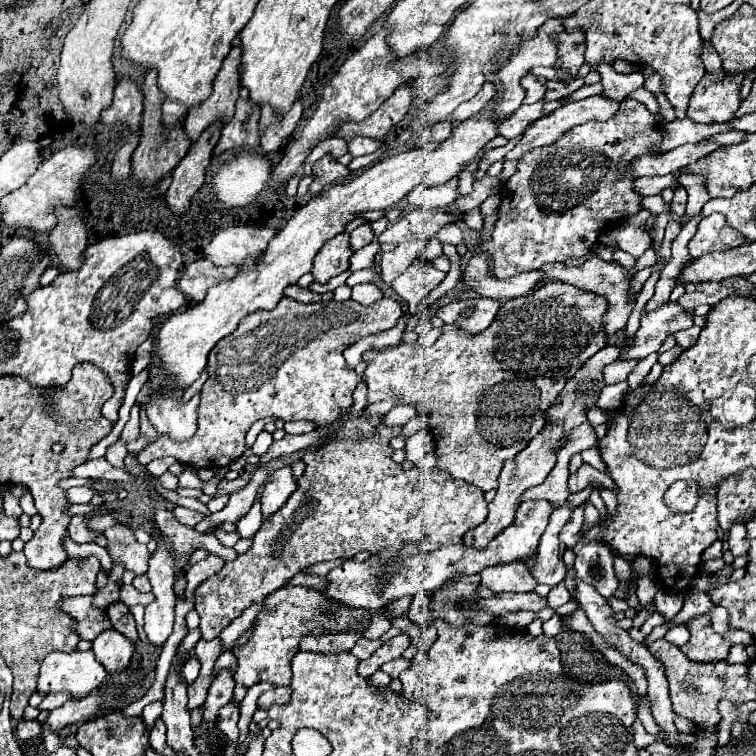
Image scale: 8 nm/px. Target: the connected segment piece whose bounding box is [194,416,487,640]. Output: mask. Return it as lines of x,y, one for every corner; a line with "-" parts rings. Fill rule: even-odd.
347,418
341,426
335,428
333,434
329,434
339,436
339,442
333,440
321,444
319,450
307,452
303,456
307,470
297,482
299,488
295,490
295,494
285,502
281,510
263,520
263,526
253,538
253,546
245,554
239,554
233,562
225,562
221,572
217,572
197,588
194,608
201,616
199,630
205,640
217,638
251,602
263,600
273,590
281,588
291,576
299,574
305,566
335,558
353,558
359,550
369,550
371,554
375,554
381,548
387,550
381,554
381,562
385,562
397,556
403,542
421,542
423,550
429,552
433,548
439,548
441,544
459,542
471,526
479,526
487,518
487,502
483,500
483,492
475,486
469,486
439,470
403,470
391,460
393,448
389,446
389,440
397,436
401,428
377,426
373,436
362,437
353,444
353,422
359,422
359,418

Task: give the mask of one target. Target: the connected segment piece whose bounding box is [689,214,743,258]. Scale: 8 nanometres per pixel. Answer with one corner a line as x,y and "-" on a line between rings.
711,214
707,218
703,218
699,222
699,228
697,228
697,234
691,238
689,242
689,254
693,258
701,256
703,252
713,252
713,250
729,250
729,248
735,248
735,246
741,246
743,244
743,238
735,238
735,240
729,240
725,236
725,230
727,230
727,222
725,222
725,216
721,214

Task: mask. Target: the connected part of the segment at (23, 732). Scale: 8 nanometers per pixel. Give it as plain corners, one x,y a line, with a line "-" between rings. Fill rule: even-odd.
19,720
17,722
17,736
21,740
37,738
41,734
41,722
39,720

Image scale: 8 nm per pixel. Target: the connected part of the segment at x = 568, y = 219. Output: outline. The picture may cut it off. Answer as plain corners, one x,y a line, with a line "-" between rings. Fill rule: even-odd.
627,98
619,104
613,118
605,122
589,120
573,126
555,144
525,154
517,164
517,172
503,186
491,238
479,240
481,252
489,254
491,274
495,278
509,278
525,270
537,270
547,262
567,262
571,258
587,256
587,250
597,242
603,230
613,228
611,224
623,218
639,214
643,208
643,196
631,188
637,180
633,178
631,160
641,154
659,154
653,150
659,142
663,142
663,136
657,118
641,102

